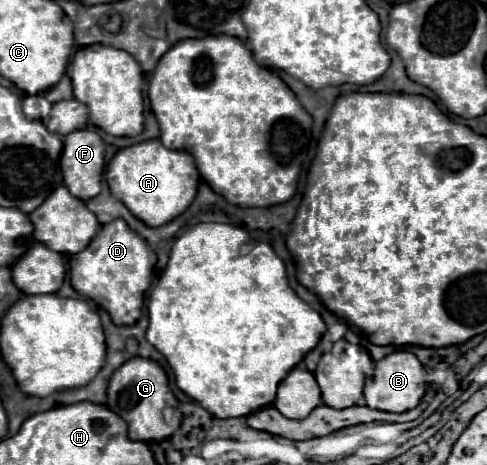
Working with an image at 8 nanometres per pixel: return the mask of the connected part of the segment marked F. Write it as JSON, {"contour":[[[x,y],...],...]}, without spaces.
{"contour":[[[75,130],[61,140],[61,170],[65,186],[79,200],[97,196],[101,192],[105,168],[105,142],[93,130]]]}

